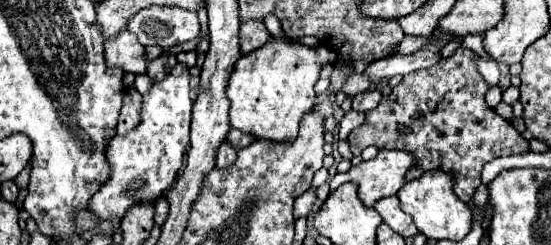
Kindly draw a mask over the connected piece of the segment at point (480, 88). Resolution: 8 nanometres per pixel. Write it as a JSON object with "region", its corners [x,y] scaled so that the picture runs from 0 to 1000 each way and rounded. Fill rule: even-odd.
{"region":[[[831,196],[817,237],[802,237],[795,261],[755,286],[730,318],[722,351],[711,359],[708,392],[697,392],[679,449],[664,457],[664,490],[653,522],[639,531],[632,555],[635,612],[642,637],[653,637],[661,604],[686,596],[686,604],[722,604],[744,612],[755,637],[755,669],[744,694],[744,727],[751,735],[777,694],[802,694],[820,710],[824,727],[824,784],[838,824],[853,824],[864,767],[871,759],[871,694],[882,661],[904,637],[947,629],[958,620],[958,580],[940,547],[940,531],[915,482],[907,482],[897,441],[878,416],[878,384],[886,376],[889,343],[868,302],[864,286],[868,229],[849,196]]]}

